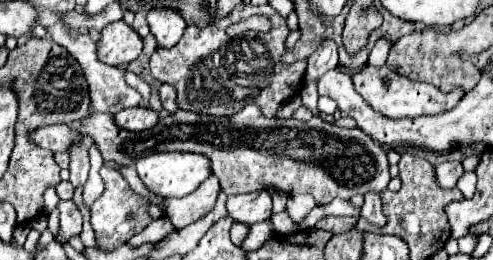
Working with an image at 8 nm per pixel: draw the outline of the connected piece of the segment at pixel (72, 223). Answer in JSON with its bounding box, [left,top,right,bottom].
[55,200,81,244]

